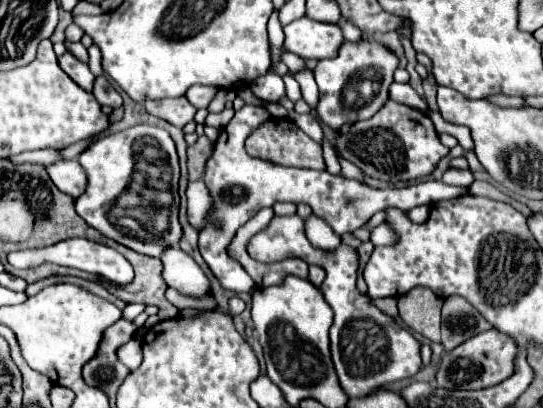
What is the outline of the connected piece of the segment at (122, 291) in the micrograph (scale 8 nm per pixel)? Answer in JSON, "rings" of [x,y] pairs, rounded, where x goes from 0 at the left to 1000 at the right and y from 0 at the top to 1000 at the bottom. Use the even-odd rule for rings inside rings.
{"rings":[[[188,578],[188,593],[206,603],[210,613],[217,613],[221,623],[232,627],[232,637],[239,637],[243,657],[247,657],[247,686],[239,696],[217,701],[206,696],[206,721],[214,721],[217,730],[247,730],[247,735],[232,735],[239,740],[262,740],[262,745],[284,745],[295,755],[295,784],[309,784],[309,779],[324,779],[328,760],[302,730],[306,716],[306,691],[298,686],[298,642],[291,632],[280,627],[265,627],[254,623],[195,578]]]}

